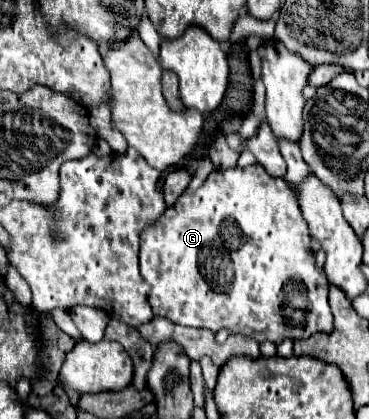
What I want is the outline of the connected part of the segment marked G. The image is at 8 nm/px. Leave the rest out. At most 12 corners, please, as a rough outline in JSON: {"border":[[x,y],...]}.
{"border":[[213,170],[141,232],[153,314],[333,330],[297,194]]}

